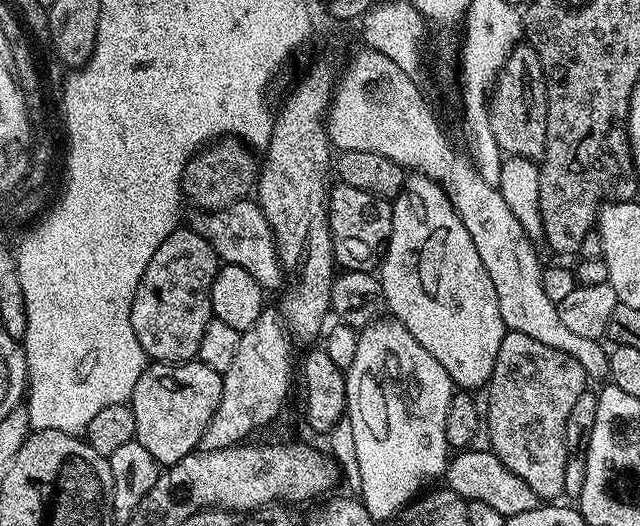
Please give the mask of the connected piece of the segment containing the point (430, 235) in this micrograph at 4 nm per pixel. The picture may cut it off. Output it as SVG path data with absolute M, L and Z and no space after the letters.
M406 177L405 187L391 205L391 236L379 267L384 305L447 368L454 387L477 391L493 375L499 344L507 331L499 316L495 284L475 252L471 232L453 211L441 185L429 178Z

